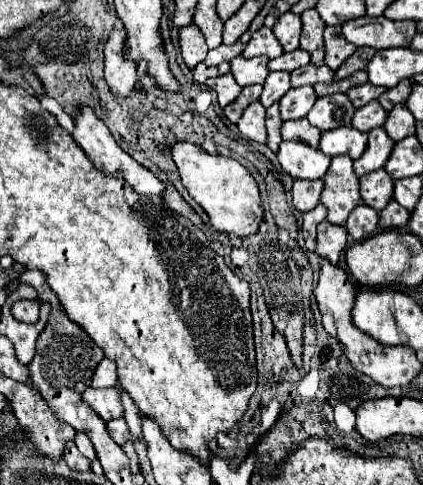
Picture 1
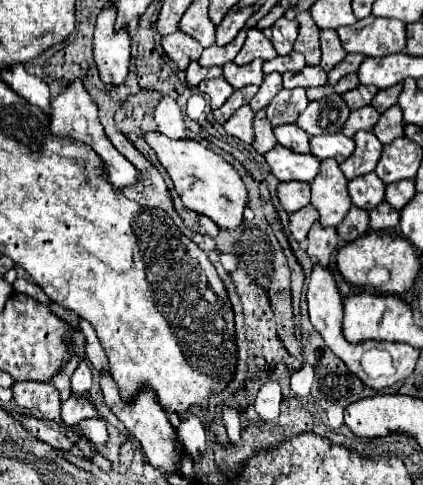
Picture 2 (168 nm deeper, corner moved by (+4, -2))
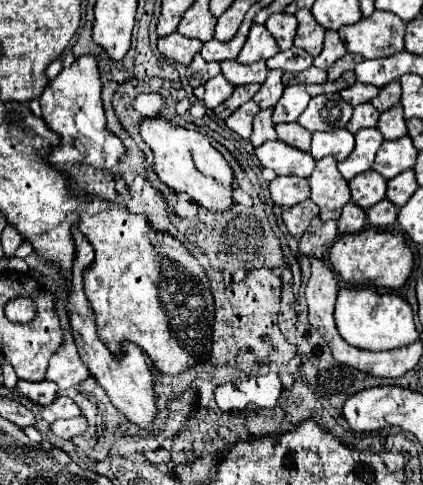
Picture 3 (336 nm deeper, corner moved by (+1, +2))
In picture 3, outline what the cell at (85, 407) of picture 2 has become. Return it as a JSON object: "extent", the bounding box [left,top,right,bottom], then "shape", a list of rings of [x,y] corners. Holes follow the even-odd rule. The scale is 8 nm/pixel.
{"extent":[41,397,81,423],"shape":[[[57,397],[53,403],[43,405],[41,407],[41,419],[53,423],[57,419],[71,419],[71,417],[79,417],[81,411],[77,407],[75,401],[71,401],[69,397]]]}

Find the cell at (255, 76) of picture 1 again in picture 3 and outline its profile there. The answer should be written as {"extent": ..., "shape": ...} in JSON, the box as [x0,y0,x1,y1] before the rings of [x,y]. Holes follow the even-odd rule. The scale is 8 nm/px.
{"extent":[221,61,267,85],"shape":[[[223,61],[221,71],[225,79],[233,85],[249,85],[249,83],[263,83],[267,77],[267,65],[265,61],[257,61],[253,65],[241,65],[237,61]]]}

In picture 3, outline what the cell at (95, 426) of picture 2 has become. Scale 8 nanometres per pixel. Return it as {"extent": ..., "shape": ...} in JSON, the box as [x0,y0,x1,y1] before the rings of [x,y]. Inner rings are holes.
{"extent":[49,415,85,439],"shape":[[[79,415],[75,419],[63,419],[63,421],[55,421],[49,431],[57,437],[63,437],[63,439],[71,439],[75,435],[81,435],[85,431],[85,417]]]}

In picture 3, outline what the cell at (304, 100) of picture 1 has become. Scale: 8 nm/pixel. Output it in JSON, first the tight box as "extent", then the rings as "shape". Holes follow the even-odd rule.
{"extent":[273,85,309,123],"shape":[[[291,85],[285,87],[283,97],[273,109],[273,123],[291,123],[297,121],[297,117],[305,111],[309,103],[309,95],[305,91],[305,85]]]}

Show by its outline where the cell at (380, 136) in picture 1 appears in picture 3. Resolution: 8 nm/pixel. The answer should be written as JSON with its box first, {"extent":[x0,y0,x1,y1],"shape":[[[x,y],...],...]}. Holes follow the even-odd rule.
{"extent":[339,129,383,181],"shape":[[[361,129],[355,135],[355,149],[345,161],[339,163],[339,173],[349,181],[359,173],[369,171],[381,143],[383,143],[383,135],[379,133],[379,129]]]}

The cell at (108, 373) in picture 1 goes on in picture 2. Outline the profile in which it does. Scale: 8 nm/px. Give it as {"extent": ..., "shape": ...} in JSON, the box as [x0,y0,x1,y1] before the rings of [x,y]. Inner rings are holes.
{"extent":[72,363,92,395],"shape":[[[80,363],[72,375],[72,393],[84,395],[90,391],[90,387],[92,387],[92,371],[86,363]]]}

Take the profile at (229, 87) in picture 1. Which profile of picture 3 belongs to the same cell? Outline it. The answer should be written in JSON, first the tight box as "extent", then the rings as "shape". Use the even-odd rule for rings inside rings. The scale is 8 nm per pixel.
{"extent":[193,75,235,109],"shape":[[[217,75],[217,77],[209,79],[205,85],[197,87],[197,89],[193,91],[193,95],[195,95],[199,101],[203,101],[207,109],[215,109],[215,107],[221,105],[227,97],[231,97],[233,89],[235,89],[235,87],[233,87],[223,75]]]}

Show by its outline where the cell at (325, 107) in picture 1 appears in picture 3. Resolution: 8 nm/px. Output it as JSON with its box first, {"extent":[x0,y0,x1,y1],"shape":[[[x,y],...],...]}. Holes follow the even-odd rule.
{"extent":[297,93,353,133],"shape":[[[339,93],[319,95],[309,101],[307,109],[299,115],[297,123],[303,125],[311,133],[333,131],[349,123],[351,111],[353,107],[349,107],[349,103],[345,103]]]}

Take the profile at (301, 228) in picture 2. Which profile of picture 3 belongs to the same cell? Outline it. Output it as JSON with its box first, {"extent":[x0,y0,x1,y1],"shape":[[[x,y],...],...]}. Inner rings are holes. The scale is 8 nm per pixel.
{"extent":[283,199,319,239],"shape":[[[307,199],[289,209],[283,209],[283,223],[289,229],[289,233],[295,239],[299,239],[303,235],[303,231],[309,227],[311,219],[317,215],[319,215],[319,207],[311,199]]]}

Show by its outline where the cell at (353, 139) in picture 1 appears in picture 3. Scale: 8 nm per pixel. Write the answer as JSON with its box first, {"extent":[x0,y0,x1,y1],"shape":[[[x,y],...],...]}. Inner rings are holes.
{"extent":[311,129,355,161],"shape":[[[337,129],[331,133],[313,133],[311,155],[313,159],[323,159],[333,155],[337,161],[345,161],[355,147],[355,137],[347,129]]]}

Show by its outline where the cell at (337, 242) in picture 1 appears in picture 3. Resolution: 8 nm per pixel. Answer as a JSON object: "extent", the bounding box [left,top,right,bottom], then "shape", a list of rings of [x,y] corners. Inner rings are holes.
{"extent":[299,217,337,259],"shape":[[[315,217],[307,227],[307,231],[303,233],[303,237],[299,239],[299,253],[321,259],[335,239],[337,239],[337,223],[321,221],[319,217]]]}

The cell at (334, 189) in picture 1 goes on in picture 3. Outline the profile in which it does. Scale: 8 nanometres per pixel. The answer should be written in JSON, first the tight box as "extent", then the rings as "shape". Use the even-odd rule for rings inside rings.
{"extent":[309,157,351,221],"shape":[[[323,157],[317,161],[315,171],[309,177],[309,185],[311,201],[319,207],[319,217],[323,221],[339,219],[343,205],[351,201],[351,193],[333,157]]]}

